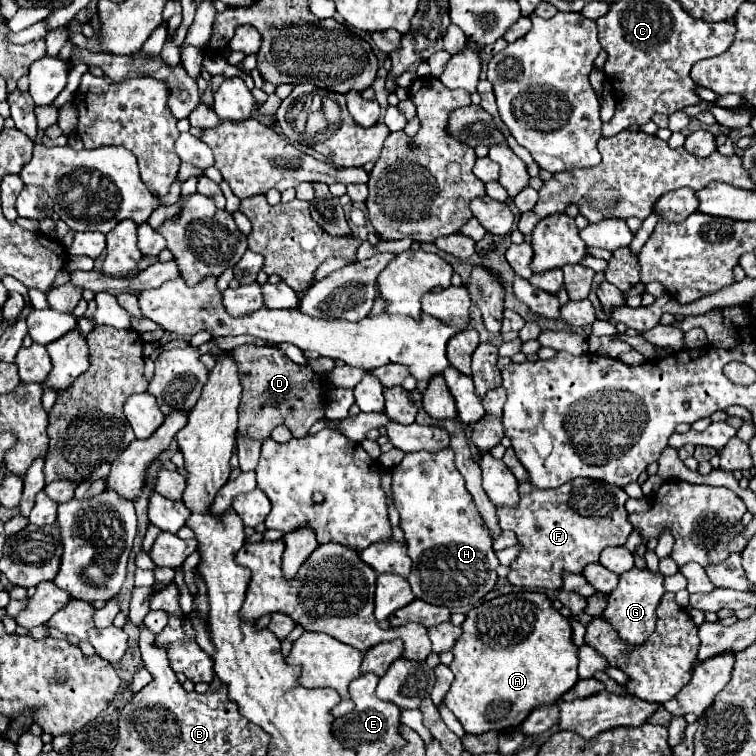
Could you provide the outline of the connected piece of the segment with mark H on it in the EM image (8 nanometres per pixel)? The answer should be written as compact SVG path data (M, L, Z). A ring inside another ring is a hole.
M442 449L436 453L406 453L402 463L392 469L392 495L400 513L400 529L404 531L404 539L408 543L408 557L412 559L412 573L408 575L408 581L418 599L430 605L444 605L448 609L468 609L492 591L498 579L498 557L492 549L492 535L484 525L472 495L464 487L464 479L454 465L452 449Z

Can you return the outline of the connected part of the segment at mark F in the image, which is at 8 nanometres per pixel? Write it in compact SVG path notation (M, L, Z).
M572 479L558 489L538 489L532 483L520 483L518 507L496 507L500 529L514 531L518 545L522 545L518 557L510 563L510 573L506 579L512 585L530 589L560 589L562 573L582 573L588 563L598 561L604 547L626 543L628 535L632 533L632 523L628 521L628 511L624 509L626 499L628 495L622 487L596 479Z

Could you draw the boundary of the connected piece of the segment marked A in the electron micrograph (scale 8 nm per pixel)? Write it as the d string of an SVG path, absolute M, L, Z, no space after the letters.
M520 591L500 595L492 601L472 607L466 613L462 629L462 637L452 647L454 661L450 663L450 671L454 673L454 681L444 705L454 713L464 731L470 735L518 727L534 707L558 701L560 695L564 695L578 681L578 649L570 639L570 621L552 607L552 601L544 593Z

